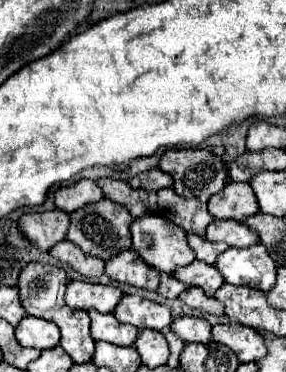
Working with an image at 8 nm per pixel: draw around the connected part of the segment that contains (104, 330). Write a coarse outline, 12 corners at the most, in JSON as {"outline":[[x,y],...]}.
{"outline":[[88,311],[92,337],[120,347],[136,341],[138,329],[110,313]]}

